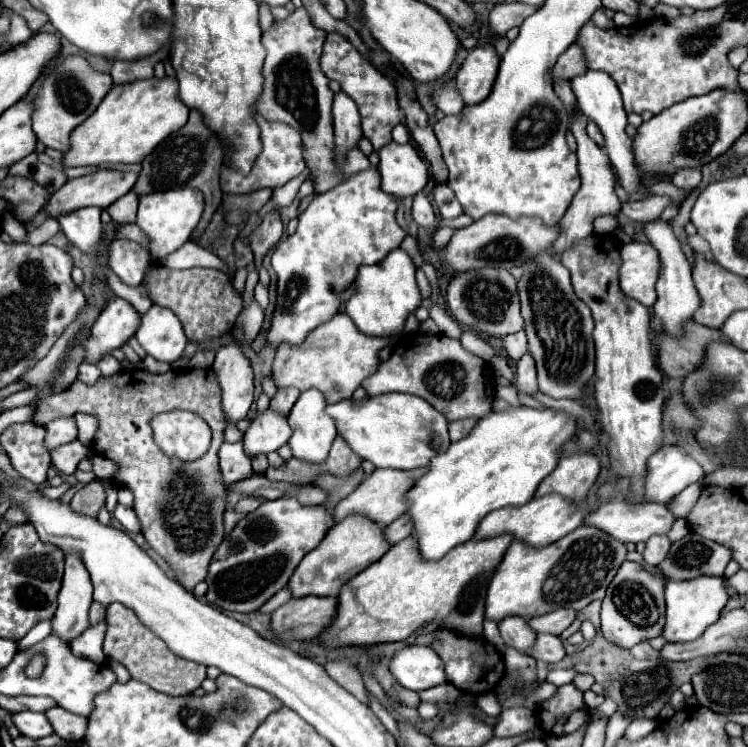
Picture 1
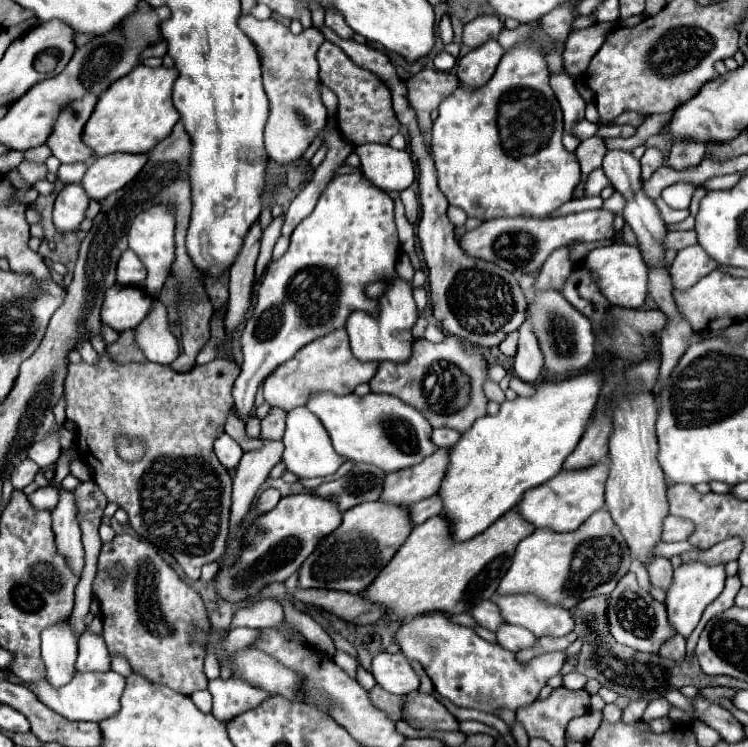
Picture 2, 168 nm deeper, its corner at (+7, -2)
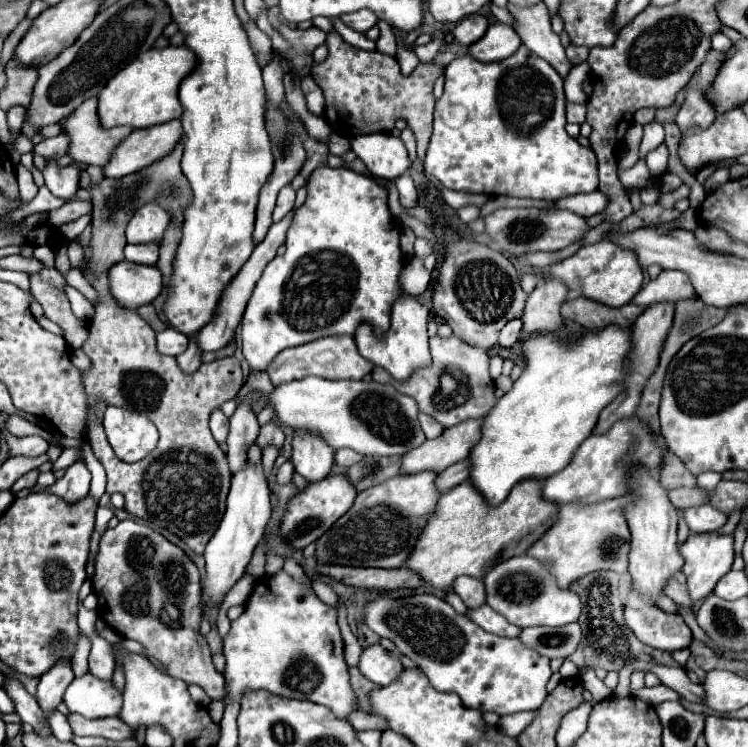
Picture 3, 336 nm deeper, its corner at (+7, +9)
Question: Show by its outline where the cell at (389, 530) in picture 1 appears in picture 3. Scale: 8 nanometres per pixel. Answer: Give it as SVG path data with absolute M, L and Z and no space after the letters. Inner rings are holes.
M465 459L465 461L451 465L443 473L439 473L437 479L435 479L435 487L437 487L439 493L445 493L445 491L457 487L459 483L463 483L467 477L469 477L469 461Z

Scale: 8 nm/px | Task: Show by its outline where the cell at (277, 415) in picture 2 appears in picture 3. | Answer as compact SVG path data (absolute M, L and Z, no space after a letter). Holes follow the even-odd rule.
M267 421L265 425L261 425L259 437L257 437L259 447L265 447L265 445L269 445L269 443L271 443L271 445L281 447L281 445L283 445L283 441L285 441L285 435L283 435L283 431L281 431L279 423L275 423L275 421Z

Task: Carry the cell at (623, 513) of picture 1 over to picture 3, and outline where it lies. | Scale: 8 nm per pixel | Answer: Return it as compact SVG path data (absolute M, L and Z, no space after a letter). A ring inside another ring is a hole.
M701 505L697 509L689 507L683 511L683 517L691 533L709 533L719 529L727 521L727 517L721 511L713 509L711 505Z

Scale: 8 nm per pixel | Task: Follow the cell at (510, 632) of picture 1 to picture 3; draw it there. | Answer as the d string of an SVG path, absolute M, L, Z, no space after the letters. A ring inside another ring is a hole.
M459 577L453 583L453 591L459 593L459 597L463 599L463 603L469 609L477 609L481 605L485 605L485 585L483 581L477 581L473 577Z

